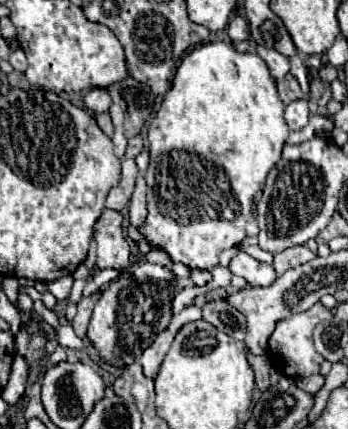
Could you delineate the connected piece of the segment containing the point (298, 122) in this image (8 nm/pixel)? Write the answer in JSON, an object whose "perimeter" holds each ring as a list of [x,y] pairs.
{"perimeter":[[[294,100],[292,104],[286,106],[286,114],[284,120],[290,126],[290,130],[300,130],[308,124],[308,116],[310,116],[310,108],[308,108],[308,100]]]}

